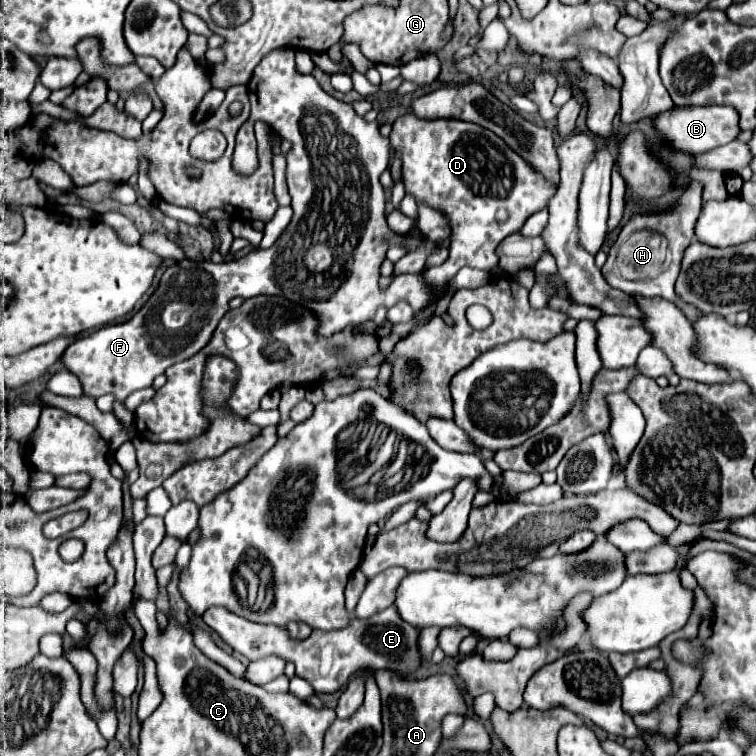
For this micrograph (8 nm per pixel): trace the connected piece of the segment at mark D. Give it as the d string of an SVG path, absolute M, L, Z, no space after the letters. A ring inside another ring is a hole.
M406 112L394 120L396 124L390 142L396 152L402 154L402 176L406 192L416 196L416 200L428 202L432 208L444 210L452 222L450 238L450 258L438 266L424 272L424 280L430 288L436 288L432 304L422 308L408 322L392 324L392 334L379 340L380 352L366 363L379 366L392 351L402 334L408 334L420 320L432 318L438 302L446 296L448 284L456 272L464 266L492 272L498 268L496 248L498 244L518 232L522 224L536 210L544 208L554 194L554 188L528 166L514 150L510 150L502 138L494 132L464 120L426 120L414 112Z

